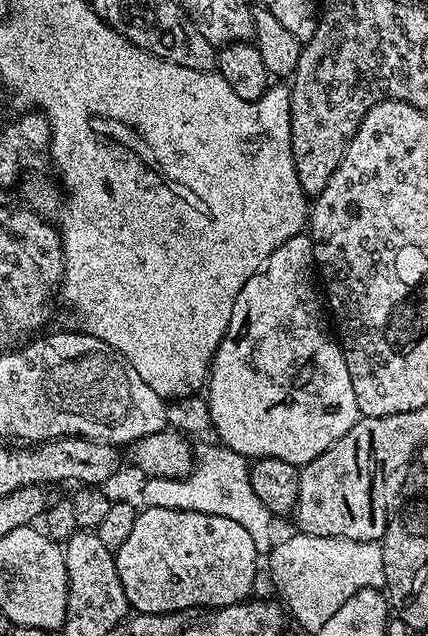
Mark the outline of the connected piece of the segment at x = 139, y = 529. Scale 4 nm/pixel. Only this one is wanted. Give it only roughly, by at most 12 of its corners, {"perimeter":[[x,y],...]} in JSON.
{"perimeter":[[145,506],[115,551],[139,614],[246,601],[255,540],[208,510]]}

